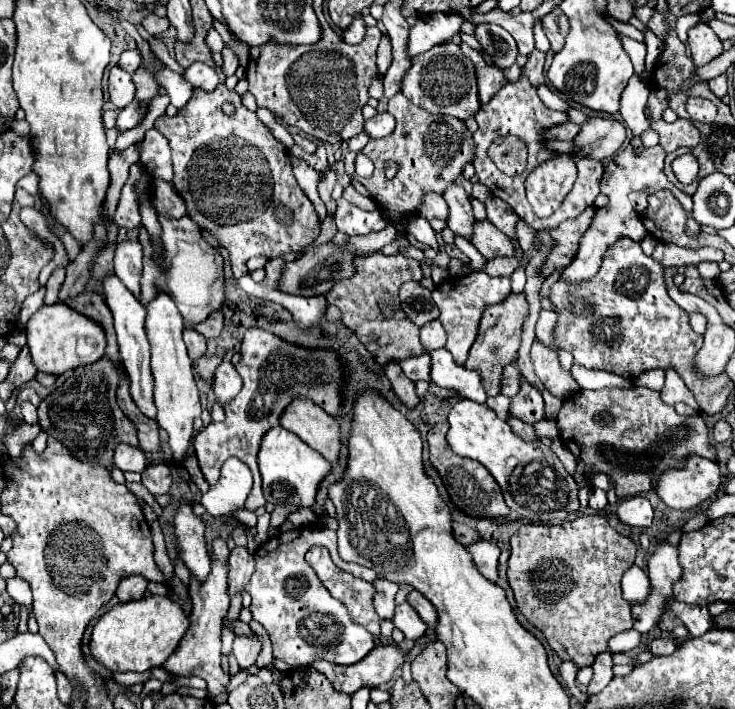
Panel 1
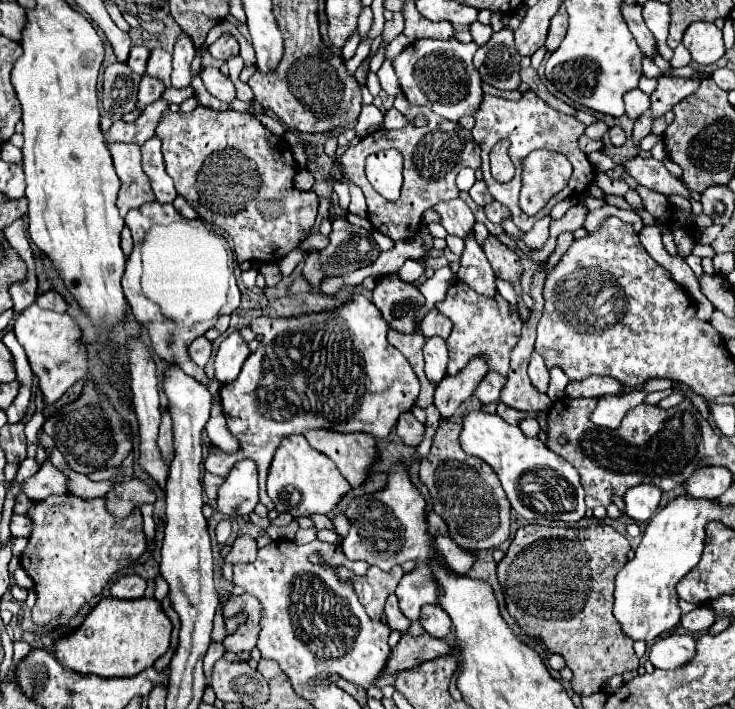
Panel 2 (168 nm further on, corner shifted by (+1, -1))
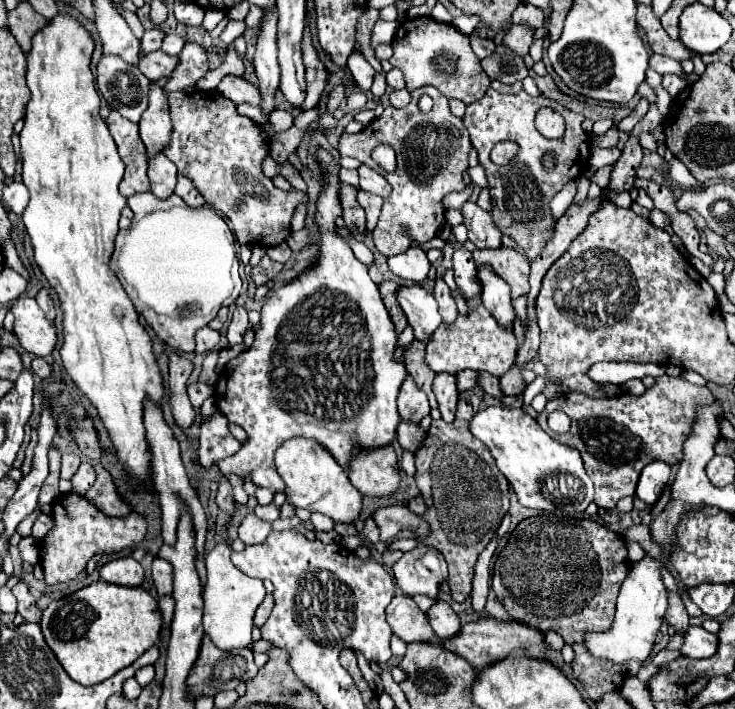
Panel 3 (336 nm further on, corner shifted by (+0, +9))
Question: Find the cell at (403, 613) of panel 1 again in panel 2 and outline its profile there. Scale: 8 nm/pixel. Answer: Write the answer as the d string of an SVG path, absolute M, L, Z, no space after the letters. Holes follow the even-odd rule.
M416 567L414 571L406 573L396 587L396 597L400 601L400 611L410 621L418 621L420 607L438 601L438 587L436 581L432 579L430 569Z

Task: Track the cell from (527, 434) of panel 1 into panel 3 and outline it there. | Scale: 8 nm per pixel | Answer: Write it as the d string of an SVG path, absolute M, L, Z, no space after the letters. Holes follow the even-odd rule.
M477 371L477 387L481 387L487 395L499 399L503 397L503 393L499 391L499 377L493 377L493 373L485 373L485 371Z

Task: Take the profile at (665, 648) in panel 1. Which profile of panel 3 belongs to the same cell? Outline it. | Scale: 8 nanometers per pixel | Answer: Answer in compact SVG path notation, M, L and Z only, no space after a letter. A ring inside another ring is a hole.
M689 627L681 655L691 659L707 659L713 657L713 653L717 653L717 635L705 631L703 627Z

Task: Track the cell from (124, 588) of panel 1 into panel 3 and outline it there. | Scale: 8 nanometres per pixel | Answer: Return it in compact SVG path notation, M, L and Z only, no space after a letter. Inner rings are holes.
M123 557L123 559L113 559L105 565L99 567L99 575L103 581L107 583L115 583L115 585L141 585L143 583L143 567L131 559L131 557Z

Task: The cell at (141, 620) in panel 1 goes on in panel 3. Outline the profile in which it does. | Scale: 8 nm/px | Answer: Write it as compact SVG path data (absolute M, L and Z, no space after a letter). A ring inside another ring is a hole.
M97 581L73 591L61 601L51 601L43 609L39 625L47 645L69 677L89 687L109 679L123 667L129 667L153 647L161 631L161 611L157 601L143 587L117 587Z

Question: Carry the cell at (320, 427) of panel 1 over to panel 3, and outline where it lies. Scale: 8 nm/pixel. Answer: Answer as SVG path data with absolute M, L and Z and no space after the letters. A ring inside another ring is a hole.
M393 447L357 451L347 471L349 481L369 497L391 497L399 489L399 459Z

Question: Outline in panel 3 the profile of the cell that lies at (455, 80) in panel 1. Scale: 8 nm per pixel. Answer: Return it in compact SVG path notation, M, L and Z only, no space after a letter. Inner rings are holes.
M431 17L407 19L399 25L391 47L393 57L389 63L403 73L407 91L415 91L423 85L433 85L445 97L455 97L469 105L481 99L489 89L491 79L485 77L485 71L481 69L479 59L469 45L469 35L463 35L453 25L439 23Z

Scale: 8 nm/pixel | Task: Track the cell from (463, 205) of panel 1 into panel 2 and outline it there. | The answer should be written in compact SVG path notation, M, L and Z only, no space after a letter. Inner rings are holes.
M468 233L464 237L464 253L460 257L460 271L458 279L470 285L476 293L482 295L496 295L496 285L494 285L494 271L482 251L482 245L478 245L474 233Z

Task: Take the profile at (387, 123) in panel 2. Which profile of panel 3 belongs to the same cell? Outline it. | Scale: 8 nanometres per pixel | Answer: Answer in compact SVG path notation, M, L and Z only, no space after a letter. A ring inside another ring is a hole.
M407 89L391 91L391 105L393 107L405 107L405 105L409 105L409 101L411 101L411 95Z

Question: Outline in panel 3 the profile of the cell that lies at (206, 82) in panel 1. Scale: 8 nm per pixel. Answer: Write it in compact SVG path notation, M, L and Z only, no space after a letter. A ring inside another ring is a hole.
M235 75L223 77L217 91L221 95L225 95L227 99L231 99L235 105L241 105L241 103L255 105L255 103L259 103L259 97L261 97L257 87L251 81L247 81L245 77L235 77Z

